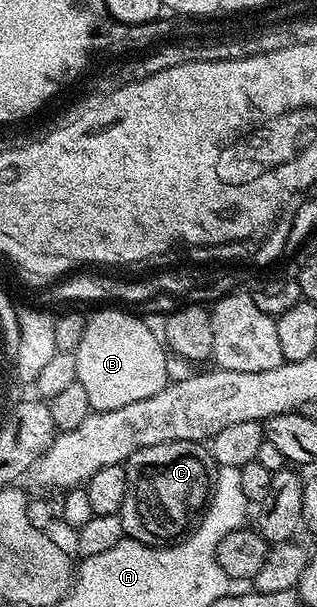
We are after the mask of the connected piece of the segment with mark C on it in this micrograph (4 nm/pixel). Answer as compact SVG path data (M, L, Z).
M169 441L161 445L149 445L130 455L125 466L127 488L118 516L123 522L123 534L126 538L144 543L146 547L174 547L195 532L195 528L203 520L203 512L213 494L212 452L202 442Z

